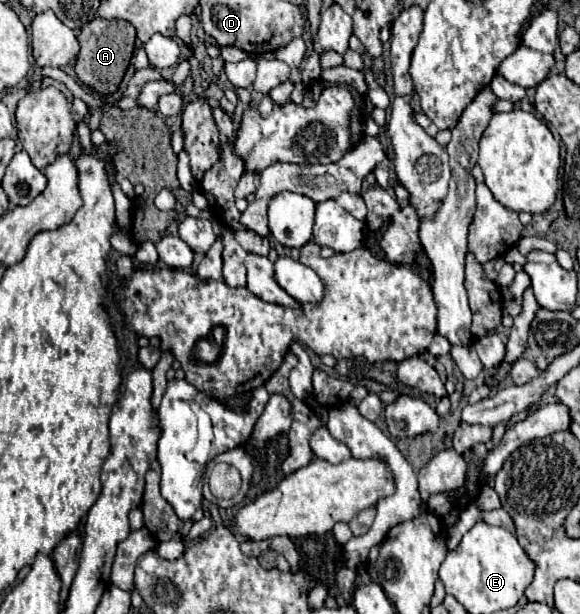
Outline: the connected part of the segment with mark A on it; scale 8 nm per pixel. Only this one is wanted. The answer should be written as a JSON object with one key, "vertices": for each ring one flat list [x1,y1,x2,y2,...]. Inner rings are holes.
{"vertices":[[95,17,87,25,81,27,81,31,77,33,77,39,81,45,81,51,79,51,77,63,75,63,75,73,77,73,79,81,87,83,103,97,113,95,125,75,125,69,131,63,131,57,133,57,135,27,125,19,111,19,109,21,109,19]]}

